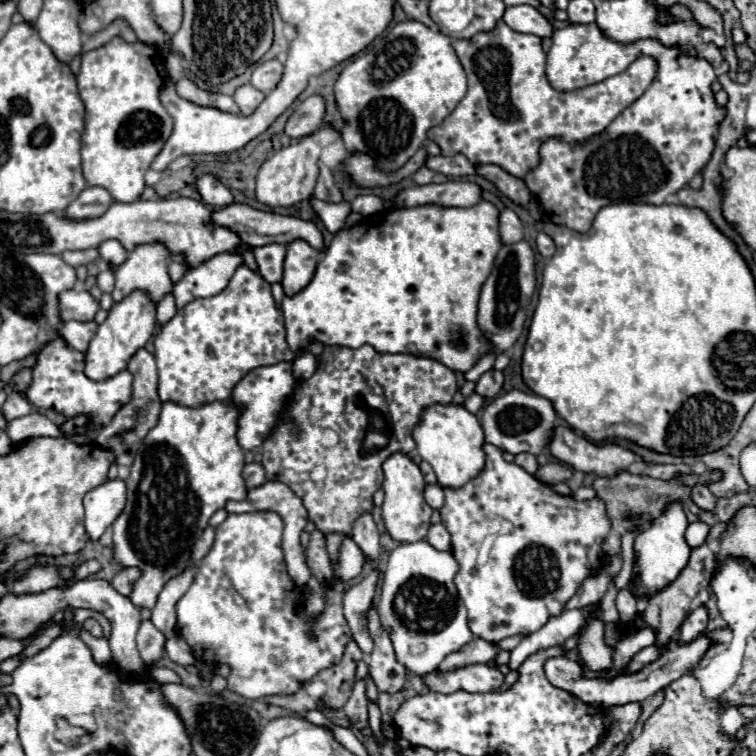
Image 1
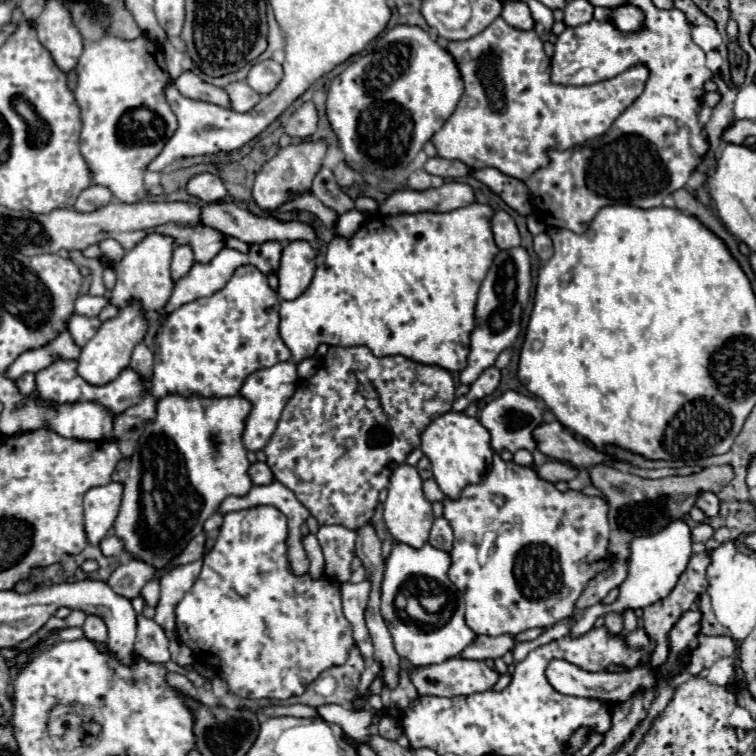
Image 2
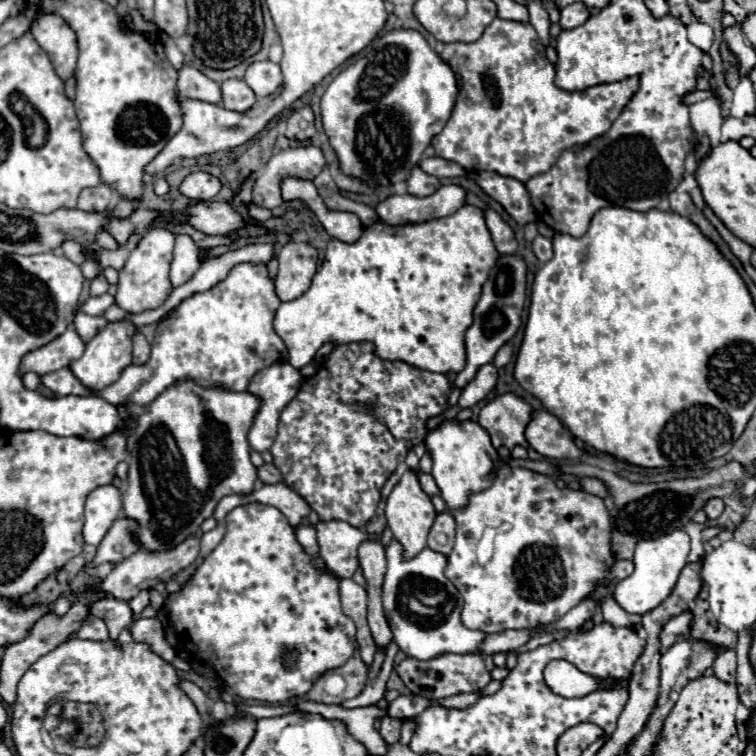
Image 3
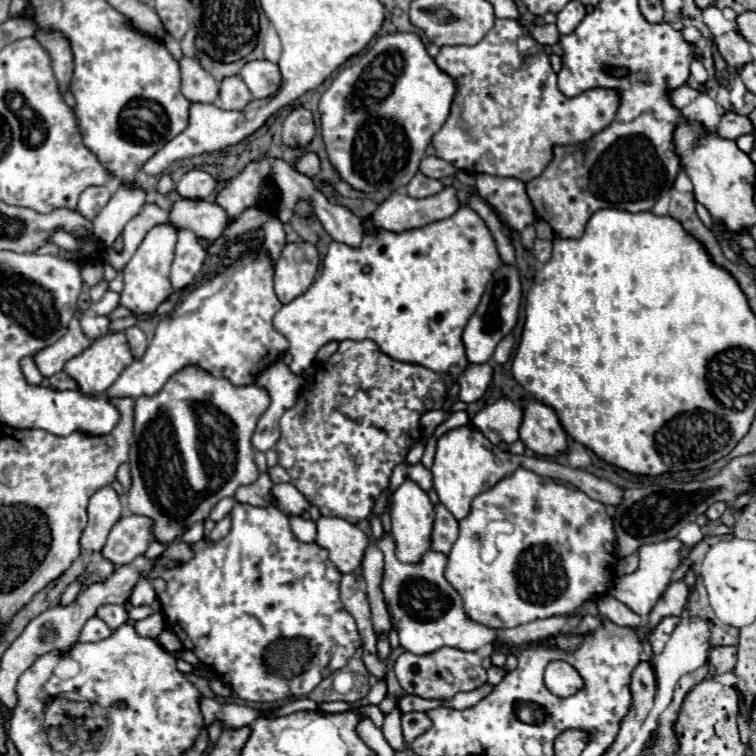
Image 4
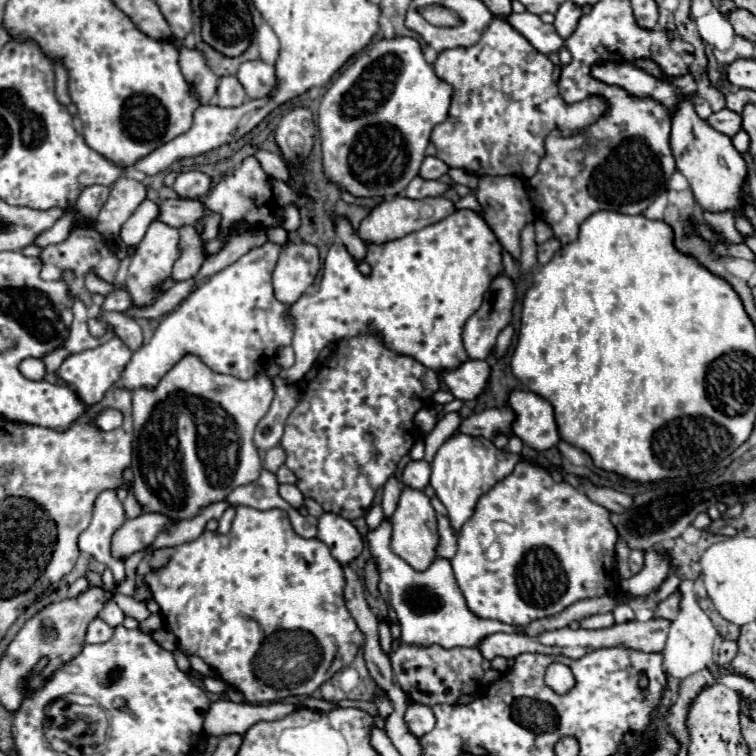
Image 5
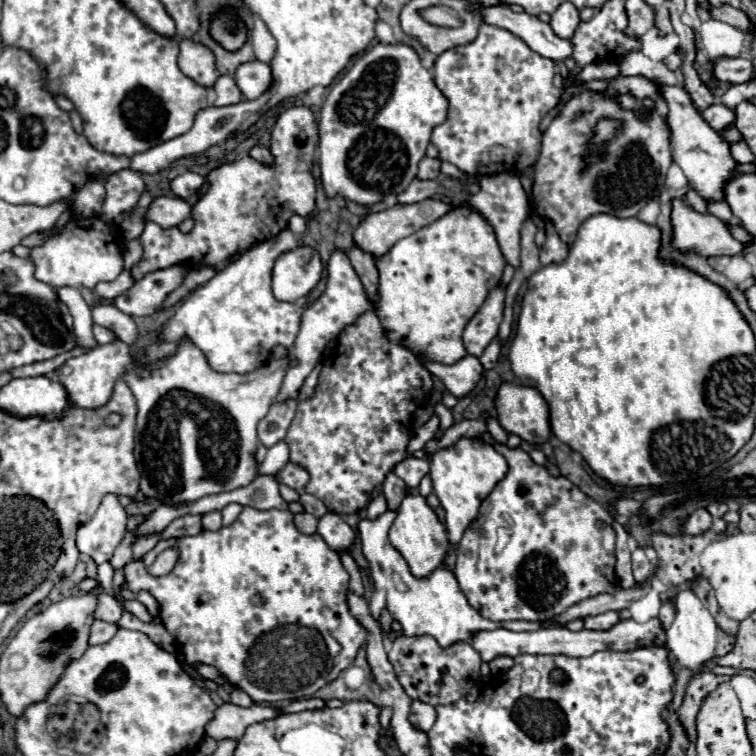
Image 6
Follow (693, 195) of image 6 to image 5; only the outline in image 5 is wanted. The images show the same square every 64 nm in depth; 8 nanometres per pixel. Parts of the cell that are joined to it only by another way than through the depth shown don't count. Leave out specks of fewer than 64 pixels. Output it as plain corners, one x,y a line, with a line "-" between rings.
700,209
698,216
707,222
718,232
723,233
724,238
731,243
744,243
744,236
735,227
735,214
732,211
711,213

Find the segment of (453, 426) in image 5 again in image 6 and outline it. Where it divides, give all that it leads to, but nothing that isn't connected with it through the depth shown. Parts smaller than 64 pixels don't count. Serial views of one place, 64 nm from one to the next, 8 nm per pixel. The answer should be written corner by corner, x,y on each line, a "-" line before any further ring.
442,402
436,404
436,416
440,418
440,428
438,428
438,434
434,434
434,438
440,438
440,434
454,424
454,416
452,416
452,412

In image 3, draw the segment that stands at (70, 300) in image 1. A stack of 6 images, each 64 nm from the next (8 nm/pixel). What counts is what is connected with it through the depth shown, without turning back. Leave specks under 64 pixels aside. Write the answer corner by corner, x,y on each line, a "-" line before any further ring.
102,294
102,296
98,296
98,298
88,298
88,300
80,306
80,310
86,312
86,314
90,314
90,316
100,316
100,314
104,314
104,310
106,310
110,304
114,304
112,296
110,296
110,294

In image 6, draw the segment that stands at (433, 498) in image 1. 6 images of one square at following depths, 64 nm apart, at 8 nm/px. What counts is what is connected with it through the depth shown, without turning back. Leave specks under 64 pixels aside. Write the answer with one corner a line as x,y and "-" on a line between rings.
410,456
410,458
404,458
404,460
394,468
394,474
400,476
400,478
408,484
410,490
418,490
420,480
428,474
428,470
430,470
430,462
428,462
426,458
418,460
418,458

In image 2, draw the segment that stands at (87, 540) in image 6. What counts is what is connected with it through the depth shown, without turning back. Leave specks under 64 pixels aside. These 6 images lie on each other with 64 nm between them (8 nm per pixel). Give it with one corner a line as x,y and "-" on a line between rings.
110,482
106,486
98,486
86,492
84,518
90,544
100,544
104,534
112,528
122,504
122,490
122,484

